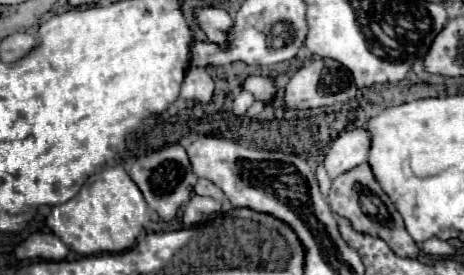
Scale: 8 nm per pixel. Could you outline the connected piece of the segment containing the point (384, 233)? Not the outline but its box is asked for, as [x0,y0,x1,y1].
[328,162,418,258]

